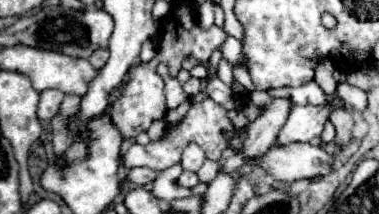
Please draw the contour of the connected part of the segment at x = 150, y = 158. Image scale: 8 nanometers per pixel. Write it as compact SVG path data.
M205 98L199 106L191 106L187 116L181 122L177 122L175 126L169 126L167 134L159 142L149 142L147 146L141 146L141 144L129 146L129 150L123 154L123 168L131 170L135 166L147 166L155 172L161 172L181 160L181 152L185 150L189 142L199 144L205 150L209 160L219 160L221 152L227 148L227 136L223 136L223 130L227 132L233 130L233 124L227 118L227 110L219 106L217 102L213 102L211 98Z

